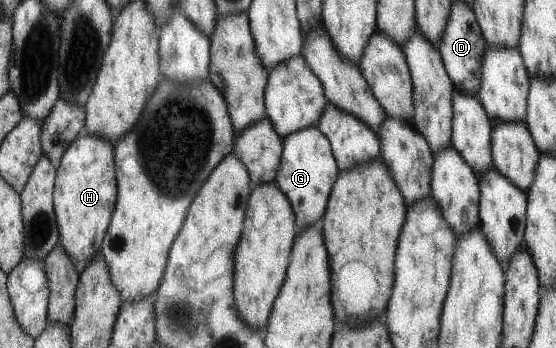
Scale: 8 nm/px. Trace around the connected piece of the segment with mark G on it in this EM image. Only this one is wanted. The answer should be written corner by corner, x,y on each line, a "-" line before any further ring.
315,124
293,131
281,140
282,154
273,182
290,203
297,229
304,229
323,214
333,182
338,174
337,164
330,143

